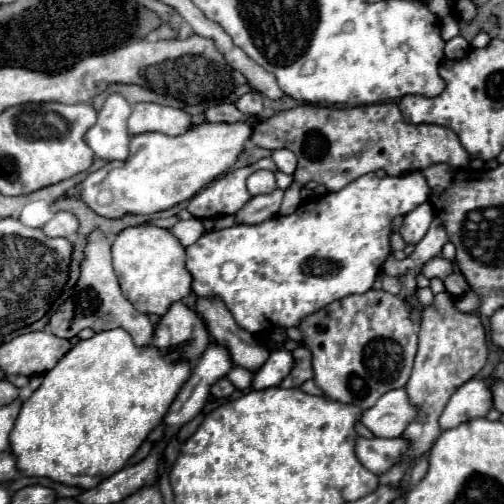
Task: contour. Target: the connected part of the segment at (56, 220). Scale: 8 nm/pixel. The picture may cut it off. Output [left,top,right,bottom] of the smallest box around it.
[43,212,79,238]

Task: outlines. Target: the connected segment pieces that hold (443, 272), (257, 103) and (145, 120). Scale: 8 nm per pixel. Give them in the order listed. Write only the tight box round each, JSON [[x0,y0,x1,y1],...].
[[423,256,453,280],[235,92,263,116],[129,102,193,136]]

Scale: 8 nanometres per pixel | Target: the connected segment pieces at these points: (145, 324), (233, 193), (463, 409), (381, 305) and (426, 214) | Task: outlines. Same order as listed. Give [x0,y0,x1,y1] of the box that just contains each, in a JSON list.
[[49,230,153,348],[187,158,277,218],[439,380,491,430],[299,290,417,410],[399,202,435,244]]

